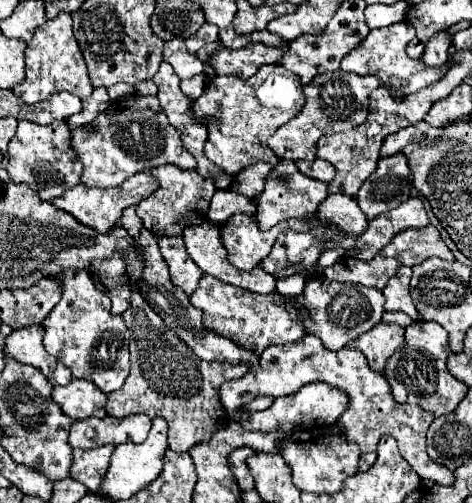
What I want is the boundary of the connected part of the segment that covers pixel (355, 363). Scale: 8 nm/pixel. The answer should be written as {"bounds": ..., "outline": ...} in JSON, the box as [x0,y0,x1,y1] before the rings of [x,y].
{"bounds":[221,334,455,486],"outline":[[[305,334],[299,342],[269,346],[259,358],[257,372],[245,374],[239,380],[229,380],[221,386],[221,404],[227,410],[227,416],[231,420],[237,420],[241,406],[249,404],[259,394],[273,398],[287,396],[311,382],[327,382],[329,386],[345,390],[349,394],[351,402],[337,420],[337,424],[345,428],[345,438],[361,448],[361,454],[377,452],[381,436],[393,436],[399,444],[399,454],[409,462],[409,466],[417,472],[419,478],[441,486],[451,486],[455,482],[453,470],[447,470],[447,466],[433,462],[425,448],[425,432],[433,422],[433,414],[425,412],[415,404],[395,402],[385,376],[367,366],[363,352],[349,348],[331,352],[321,344],[321,340],[315,334]]]}

